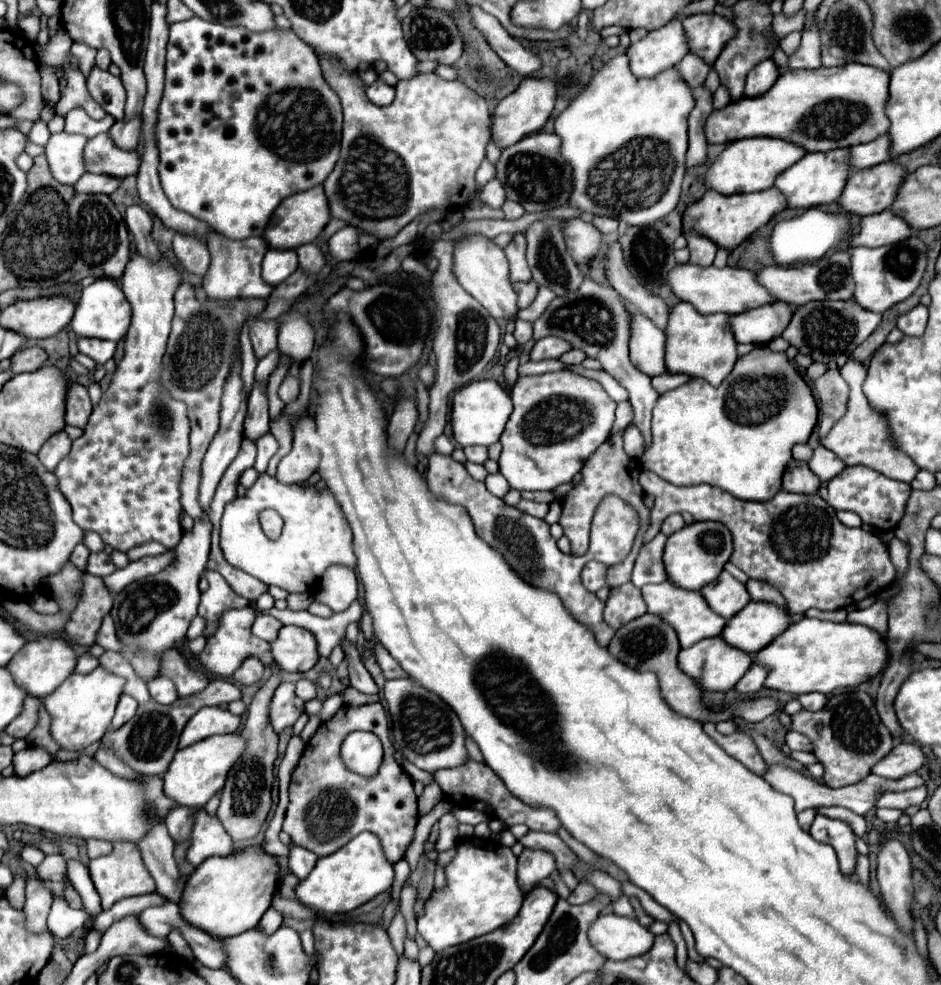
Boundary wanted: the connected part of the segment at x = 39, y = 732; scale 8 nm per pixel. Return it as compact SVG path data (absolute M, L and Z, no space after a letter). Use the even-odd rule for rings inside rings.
M40 708L40 722L32 730L32 734L28 734L26 742L34 744L34 746L44 746L50 754L56 754L60 750L60 746L50 736L50 716L48 716L48 712L44 708Z

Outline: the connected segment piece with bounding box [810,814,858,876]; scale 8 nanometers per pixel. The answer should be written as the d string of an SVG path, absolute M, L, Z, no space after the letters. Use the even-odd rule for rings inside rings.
M818 814L810 828L810 834L814 840L830 844L836 850L840 872L844 876L854 876L854 866L856 866L856 856L858 856L858 850L854 846L856 836L846 822L832 820Z

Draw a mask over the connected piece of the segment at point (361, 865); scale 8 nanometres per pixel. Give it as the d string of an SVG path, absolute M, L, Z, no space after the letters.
M362 832L338 852L326 858L318 858L310 876L296 886L296 894L304 904L312 906L318 914L336 914L336 912L342 914L386 892L392 886L392 882L394 882L394 866L392 862L386 860L384 850L380 848L380 838L372 832Z

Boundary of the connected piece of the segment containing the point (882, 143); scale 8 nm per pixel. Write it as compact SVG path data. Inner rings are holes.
M878 136L876 140L868 144L858 144L856 148L850 148L850 164L852 170L864 170L882 162L890 160L890 136Z

